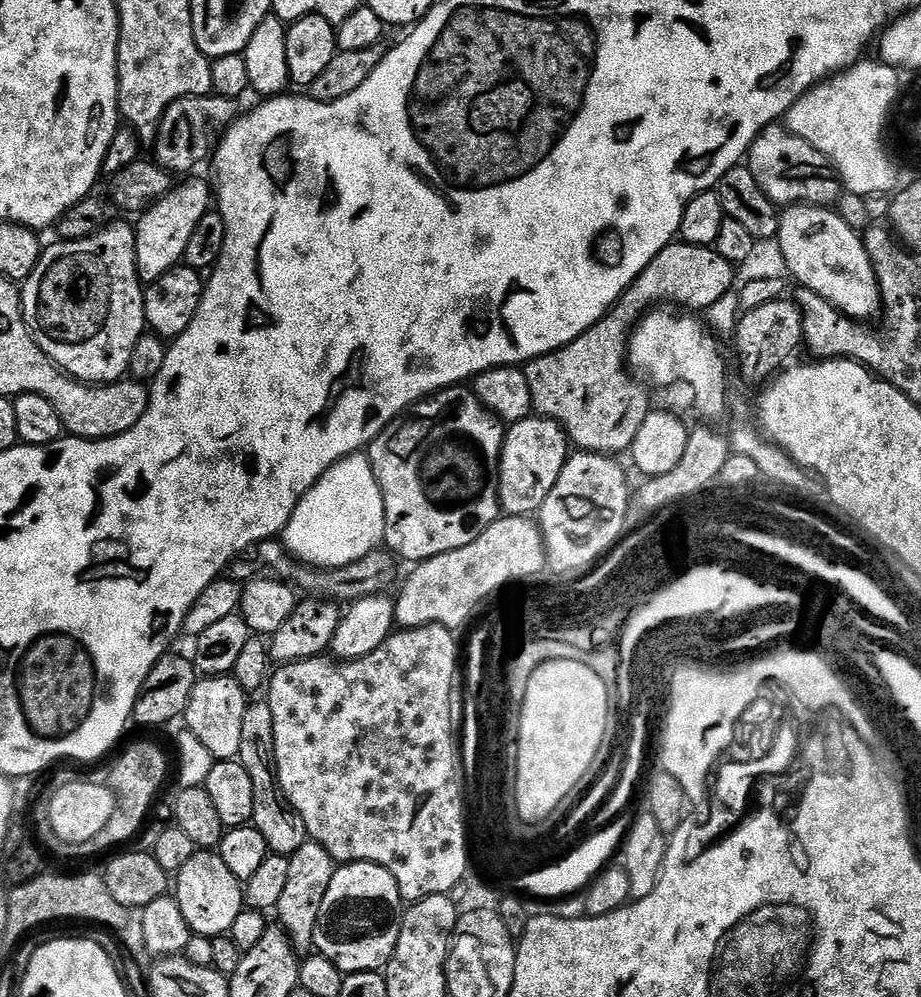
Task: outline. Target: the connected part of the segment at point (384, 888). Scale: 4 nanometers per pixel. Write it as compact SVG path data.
M370 862L340 864L330 882L324 885L316 905L316 921L310 935L319 955L324 956L341 974L370 972L379 969L392 954L394 920L392 896L397 895L396 882L382 866Z

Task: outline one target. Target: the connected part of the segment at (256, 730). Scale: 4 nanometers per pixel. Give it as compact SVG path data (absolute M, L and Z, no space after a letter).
M256 704L243 713L241 722L241 744L238 763L250 774L254 786L254 806L250 813L251 823L255 828L263 828L262 836L268 843L269 849L275 855L291 857L298 847L296 832L290 822L294 820L293 813L282 803L278 795L278 785L274 775L273 765L270 763L270 749L272 747L272 720L269 710L263 704Z

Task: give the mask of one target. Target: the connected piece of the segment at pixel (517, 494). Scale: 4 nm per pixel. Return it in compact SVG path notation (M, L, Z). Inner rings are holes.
M527 418L513 423L507 431L503 433L502 443L498 448L498 457L500 456L500 504L505 508L503 510L509 516L523 517L528 511L527 508L533 507L532 495L536 491L541 491L540 483L544 480L548 468L560 469L566 459L566 451L564 452L564 444L566 445L566 437L564 429L556 423L555 420L546 420L543 418Z

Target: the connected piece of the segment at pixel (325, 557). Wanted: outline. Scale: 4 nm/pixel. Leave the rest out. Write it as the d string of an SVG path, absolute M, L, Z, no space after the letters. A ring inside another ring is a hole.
M357 454L354 456L346 456L344 459L338 461L338 463L333 468L327 468L324 471L324 475L296 501L296 506L292 510L292 517L288 519L288 524L284 527L282 533L282 544L285 549L296 560L305 566L311 566L313 568L341 568L347 564L352 564L356 560L365 559L369 555L368 552L372 548L372 543L377 543L378 540L378 525L381 523L382 517L384 515L384 504L380 501L380 488L376 485L376 480L372 477L372 468L369 467L367 459L363 455Z

